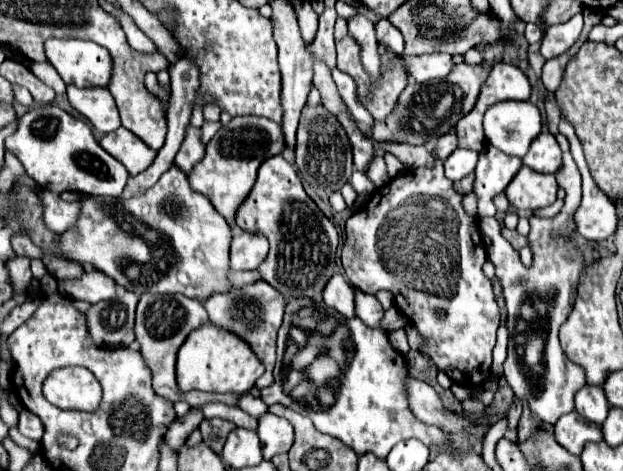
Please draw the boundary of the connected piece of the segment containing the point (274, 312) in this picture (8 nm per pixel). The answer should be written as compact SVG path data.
M266 281L244 285L236 293L210 297L204 303L204 307L210 315L210 323L216 323L218 327L224 327L224 329L240 335L244 341L248 341L250 347L254 349L254 353L266 365L264 375L256 381L258 389L264 389L274 381L272 379L272 369L274 369L274 361L276 361L276 333L282 325L284 305L286 305L286 299L272 285L268 285Z

